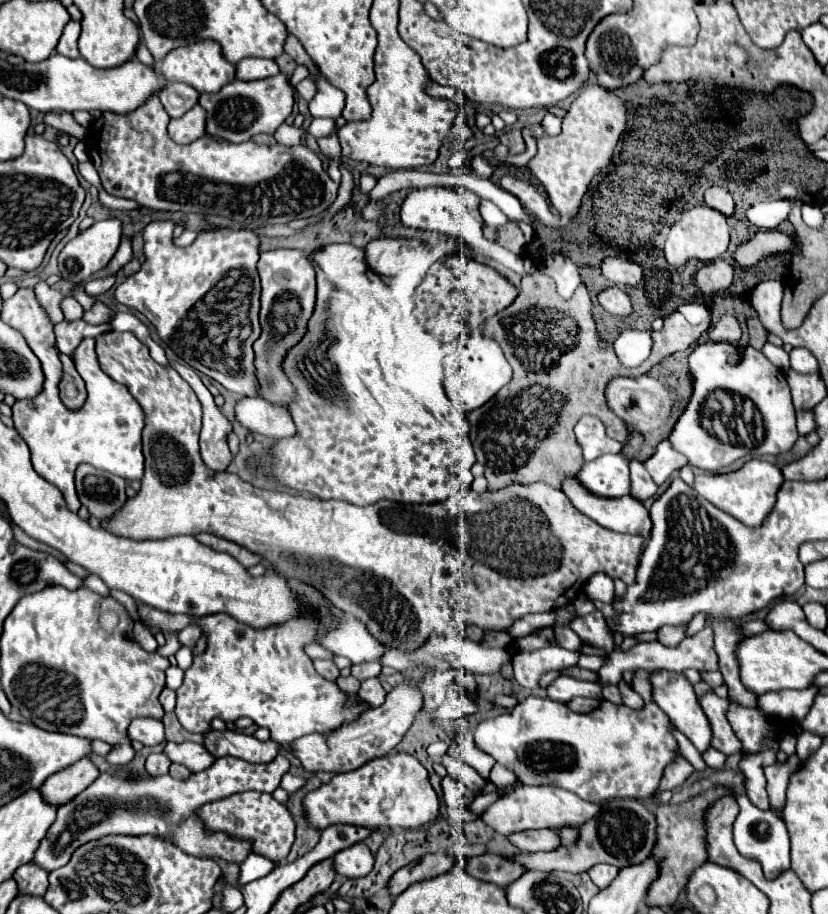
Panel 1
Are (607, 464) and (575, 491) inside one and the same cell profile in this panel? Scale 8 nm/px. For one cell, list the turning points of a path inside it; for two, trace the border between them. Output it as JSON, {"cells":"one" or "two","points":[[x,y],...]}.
{"cells":"two","points":[[577,475],[578,479],[587,488],[589,488],[589,490],[592,493],[601,495],[602,497],[620,498],[631,494]]}

